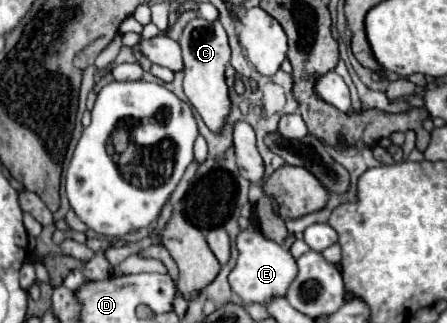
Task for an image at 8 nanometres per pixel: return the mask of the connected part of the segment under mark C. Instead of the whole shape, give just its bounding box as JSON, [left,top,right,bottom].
[180,17,230,133]

